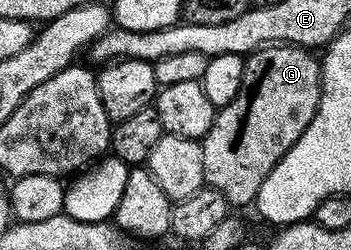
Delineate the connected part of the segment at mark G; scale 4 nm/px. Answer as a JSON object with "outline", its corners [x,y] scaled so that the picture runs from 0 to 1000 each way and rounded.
{"outline":[[[786,172],[744,196],[726,200],[721,212],[701,216],[692,252],[692,296],[687,300],[687,348],[675,364],[675,380],[664,380],[664,396],[652,416],[632,424],[613,456],[613,488],[607,508],[595,508],[587,548],[575,552],[573,576],[578,616],[584,620],[584,728],[598,752],[630,764],[630,780],[641,780],[641,796],[661,824],[681,820],[689,804],[712,808],[729,764],[738,760],[738,736],[749,728],[764,684],[792,652],[792,644],[815,620],[835,588],[835,572],[846,572],[846,556],[869,524],[869,508],[880,508],[880,492],[892,476],[892,460],[909,424],[915,396],[915,332],[920,300],[915,288],[915,244],[906,224],[883,196],[866,196],[858,180],[809,180]]]}

